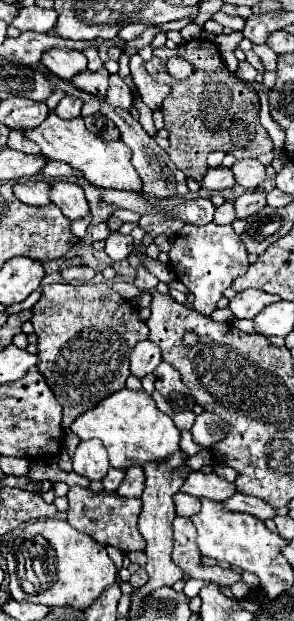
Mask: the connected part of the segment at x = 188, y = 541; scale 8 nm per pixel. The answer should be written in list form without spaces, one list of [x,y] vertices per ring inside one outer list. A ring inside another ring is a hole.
[[[179,518],[179,554],[177,554],[177,566],[189,576],[197,580],[211,580],[221,586],[231,586],[237,580],[241,580],[241,574],[221,568],[221,566],[203,566],[201,554],[195,544],[197,532],[189,518]]]

